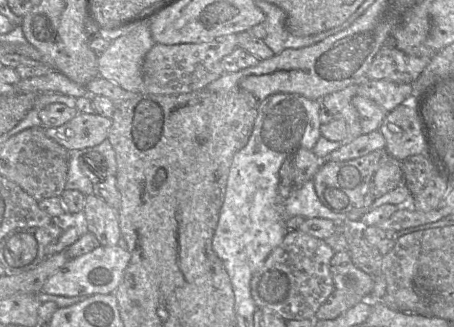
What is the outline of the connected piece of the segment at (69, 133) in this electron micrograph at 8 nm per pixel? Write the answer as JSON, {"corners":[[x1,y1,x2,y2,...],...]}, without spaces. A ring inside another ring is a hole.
{"corners":[[79,112,59,127,43,127,45,135,69,151,94,147,107,140,112,119]]}

